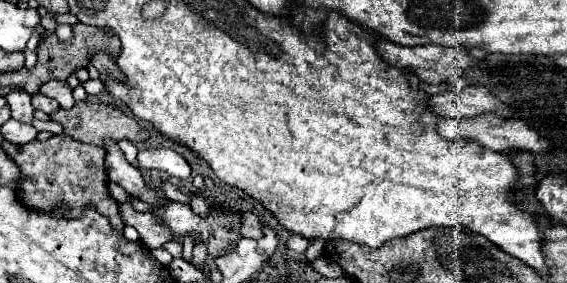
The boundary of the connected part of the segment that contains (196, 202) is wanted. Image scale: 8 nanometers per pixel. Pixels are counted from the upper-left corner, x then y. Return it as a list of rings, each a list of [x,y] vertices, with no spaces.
[[[194,193],[190,196],[190,206],[192,210],[199,216],[207,216],[209,213],[209,206],[205,197],[199,193]]]

